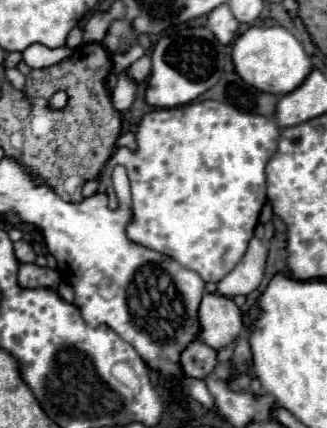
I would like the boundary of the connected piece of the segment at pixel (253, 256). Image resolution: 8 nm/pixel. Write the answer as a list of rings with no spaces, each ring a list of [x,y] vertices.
[[[254,238],[244,254],[244,258],[240,260],[240,264],[236,264],[236,268],[232,272],[228,272],[218,284],[218,292],[226,298],[234,298],[238,294],[248,296],[250,292],[254,292],[262,278],[264,278],[264,268],[266,268],[266,256],[268,250],[266,246]]]

